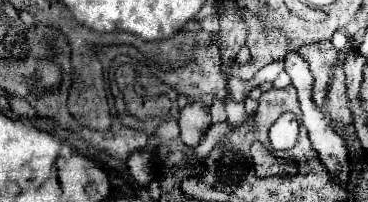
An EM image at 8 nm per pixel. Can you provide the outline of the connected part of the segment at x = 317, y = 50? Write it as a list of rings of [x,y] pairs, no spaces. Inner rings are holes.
[[[326,40],[316,44],[306,44],[298,50],[298,54],[302,54],[302,58],[306,58],[310,66],[310,72],[314,76],[312,98],[314,102],[318,102],[318,106],[322,106],[326,100],[326,90],[328,90],[328,82],[334,72],[334,66],[340,64],[340,52],[332,46],[330,40]]]

